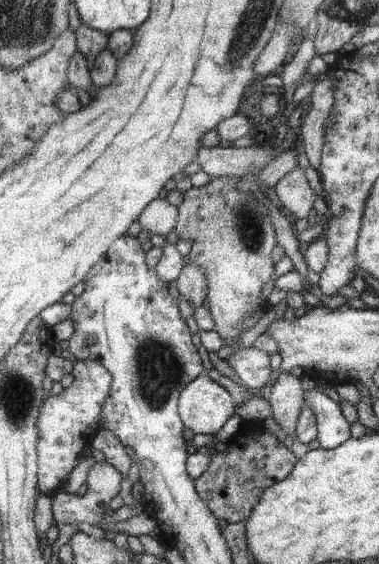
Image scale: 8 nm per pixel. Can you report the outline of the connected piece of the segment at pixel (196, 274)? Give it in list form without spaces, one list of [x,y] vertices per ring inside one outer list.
[[[192,262],[184,264],[179,277],[174,281],[175,290],[185,301],[197,309],[206,298],[207,284],[203,270]]]

